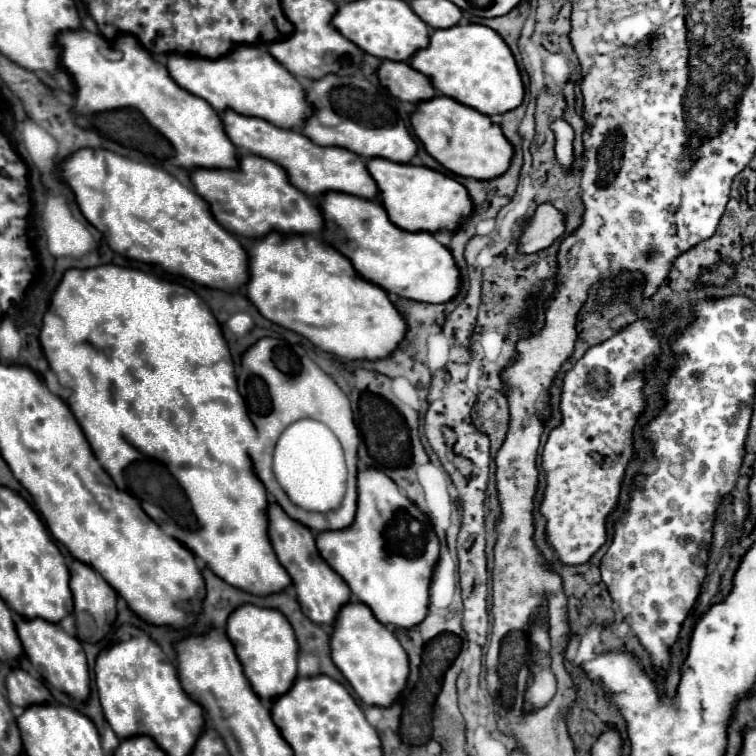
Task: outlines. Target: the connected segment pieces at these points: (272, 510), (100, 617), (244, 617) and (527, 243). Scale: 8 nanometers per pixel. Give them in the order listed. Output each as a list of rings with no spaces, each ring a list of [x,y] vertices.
[[[269,503],[265,513],[269,519],[271,545],[277,553],[277,559],[281,561],[281,565],[291,575],[291,581],[293,581],[293,587],[297,593],[297,601],[301,603],[303,613],[309,619],[313,619],[315,623],[331,625],[333,619],[337,617],[337,611],[349,601],[351,591],[349,591],[347,583],[343,583],[343,579],[339,579],[339,575],[335,571],[331,571],[331,567],[327,567],[327,561],[319,555],[319,551],[315,547],[315,535],[309,527],[291,519],[279,507],[279,503]]]
[[[73,561],[69,573],[71,573],[69,587],[73,593],[73,603],[75,603],[73,615],[75,615],[75,623],[77,623],[77,635],[79,635],[79,639],[83,639],[87,643],[97,643],[105,637],[105,633],[109,631],[111,623],[117,617],[117,609],[115,609],[117,593],[93,567],[89,567],[81,561]]]
[[[251,603],[237,607],[227,619],[227,637],[231,639],[237,657],[245,669],[253,691],[265,699],[273,701],[279,695],[287,693],[297,677],[297,641],[291,623],[277,609],[265,609]]]
[[[549,203],[537,207],[535,215],[527,221],[525,231],[519,237],[519,253],[537,253],[547,249],[557,237],[563,235],[563,215]]]

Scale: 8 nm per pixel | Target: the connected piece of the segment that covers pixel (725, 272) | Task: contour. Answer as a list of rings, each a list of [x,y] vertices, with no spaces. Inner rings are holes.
[[[721,263],[713,271],[709,271],[707,275],[703,275],[701,283],[697,283],[697,285],[713,285],[713,283],[715,285],[723,285],[723,283],[727,283],[729,277],[733,277],[733,265]]]

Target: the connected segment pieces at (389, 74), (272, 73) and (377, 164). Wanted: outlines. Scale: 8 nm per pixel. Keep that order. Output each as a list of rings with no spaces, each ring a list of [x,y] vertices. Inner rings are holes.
[[[383,61],[377,69],[379,83],[397,99],[409,103],[421,103],[435,95],[431,81],[415,71],[409,63]]]
[[[239,45],[235,51],[219,59],[167,53],[167,71],[179,87],[205,99],[217,113],[233,109],[241,115],[255,115],[287,129],[299,129],[303,125],[303,119],[307,119],[311,113],[311,107],[303,95],[303,87],[281,63],[269,55],[267,47]]]
[[[379,157],[367,161],[367,171],[379,187],[379,201],[385,207],[391,223],[405,231],[455,231],[461,219],[471,215],[473,211],[473,203],[467,195],[467,189],[453,177],[443,175],[439,171],[411,163],[395,163]]]

